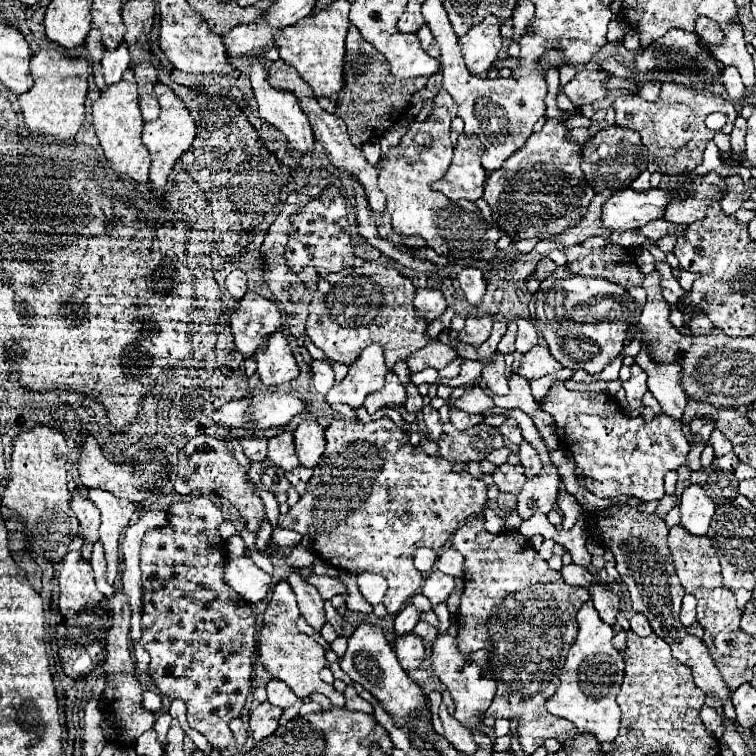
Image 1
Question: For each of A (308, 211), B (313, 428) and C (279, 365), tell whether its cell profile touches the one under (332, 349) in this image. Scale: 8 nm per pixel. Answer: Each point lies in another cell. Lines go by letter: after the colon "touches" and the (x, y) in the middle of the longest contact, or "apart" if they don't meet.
A: touches (337, 271)
B: apart
C: apart

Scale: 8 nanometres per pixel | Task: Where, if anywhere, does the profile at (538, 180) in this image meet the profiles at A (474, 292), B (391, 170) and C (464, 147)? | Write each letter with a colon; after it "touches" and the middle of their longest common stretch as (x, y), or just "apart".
A: apart
B: touches (497, 226)
C: touches (484, 185)

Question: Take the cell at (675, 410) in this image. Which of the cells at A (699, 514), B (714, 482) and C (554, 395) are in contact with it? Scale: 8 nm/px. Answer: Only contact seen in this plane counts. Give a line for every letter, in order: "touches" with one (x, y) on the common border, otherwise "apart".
A: apart
B: apart
C: touches (670, 416)

